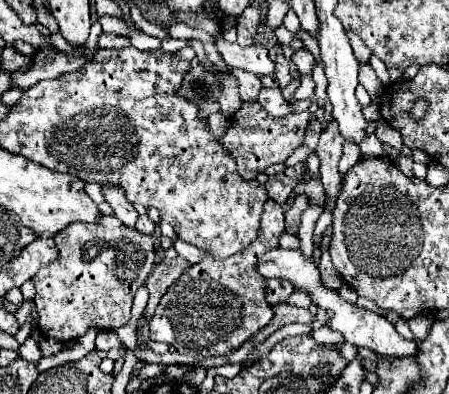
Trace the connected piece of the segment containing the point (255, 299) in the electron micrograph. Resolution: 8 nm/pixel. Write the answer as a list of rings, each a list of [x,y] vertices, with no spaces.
[[[268,199],[264,205],[262,221],[260,221],[260,235],[248,249],[244,249],[224,261],[204,257],[200,263],[192,265],[184,273],[184,277],[180,277],[180,281],[176,281],[176,285],[172,285],[172,289],[168,289],[168,293],[164,293],[164,297],[160,299],[156,313],[150,321],[150,339],[172,345],[178,351],[192,351],[194,357],[216,357],[216,355],[234,353],[250,335],[254,335],[264,325],[268,325],[268,321],[274,315],[272,305],[268,305],[268,301],[264,297],[266,277],[260,277],[256,265],[268,249],[278,247],[278,239],[282,233],[284,233],[284,211],[282,211],[280,203]]]

